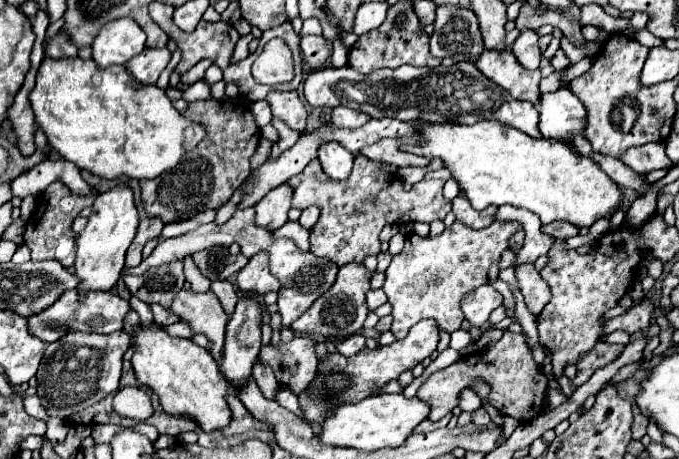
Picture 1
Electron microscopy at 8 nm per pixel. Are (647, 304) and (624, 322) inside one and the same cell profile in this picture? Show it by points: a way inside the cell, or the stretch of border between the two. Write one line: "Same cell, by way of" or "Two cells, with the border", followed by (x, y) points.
Same cell, by way of (635, 311)

